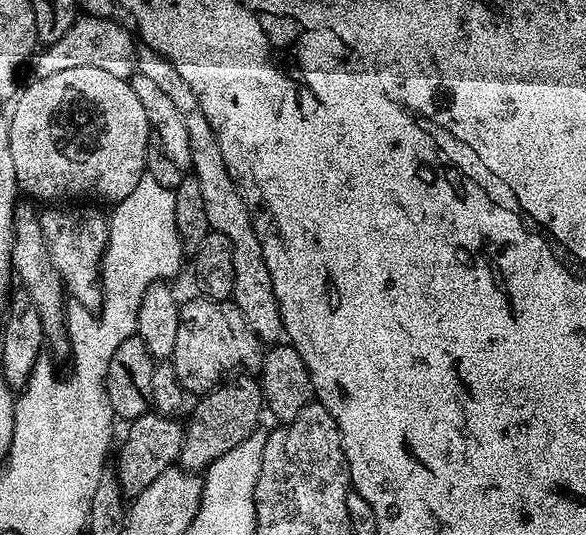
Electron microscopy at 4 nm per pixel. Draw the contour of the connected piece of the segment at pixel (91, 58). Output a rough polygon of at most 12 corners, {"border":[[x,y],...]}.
{"border":[[79,17],[49,43],[42,72],[104,68],[130,79],[136,38],[113,17]]}

